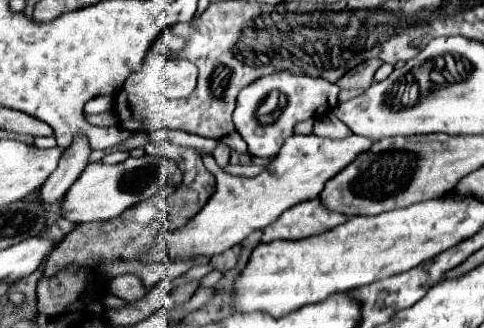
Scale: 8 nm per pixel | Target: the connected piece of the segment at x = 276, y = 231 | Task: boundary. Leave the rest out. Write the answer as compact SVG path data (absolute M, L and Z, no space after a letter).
M319 199L305 201L283 211L279 221L273 221L271 225L267 225L263 229L261 241L303 239L303 237L319 235L327 229L333 229L343 221L347 221L347 217L343 217L341 213L327 213L327 209L319 205Z

